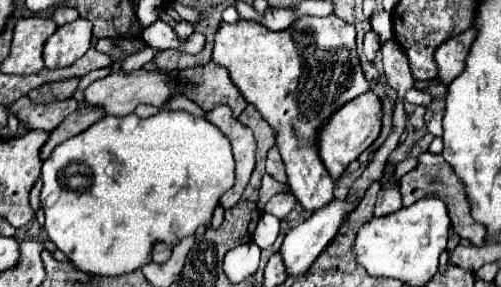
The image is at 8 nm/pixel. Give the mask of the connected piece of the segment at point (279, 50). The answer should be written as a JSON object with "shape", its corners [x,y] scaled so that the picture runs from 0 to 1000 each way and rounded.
{"shape":[[[605,56],[593,63],[593,98],[581,91],[561,111],[545,111],[501,70],[477,70],[469,84],[441,77],[429,111],[421,209],[457,244],[461,279],[485,321],[489,348],[517,376],[549,446],[553,509],[573,592],[573,641],[597,711],[617,739],[633,739],[669,697],[669,641],[657,627],[637,544],[629,544],[629,502],[621,488],[629,488],[629,460],[677,362],[737,314],[709,181],[709,91],[673,56]]]}

